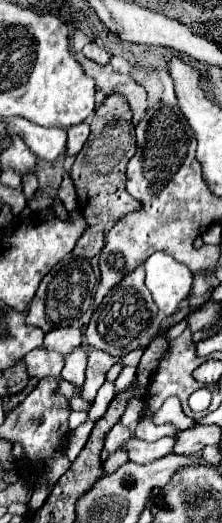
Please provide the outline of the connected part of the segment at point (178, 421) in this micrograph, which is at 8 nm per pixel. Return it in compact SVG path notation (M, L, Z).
M167 398L165 404L163 404L155 414L151 414L149 418L151 418L157 426L159 426L159 424L173 424L179 432L185 430L185 428L191 428L191 426L195 424L189 416L183 414L181 404L179 404L177 398Z

